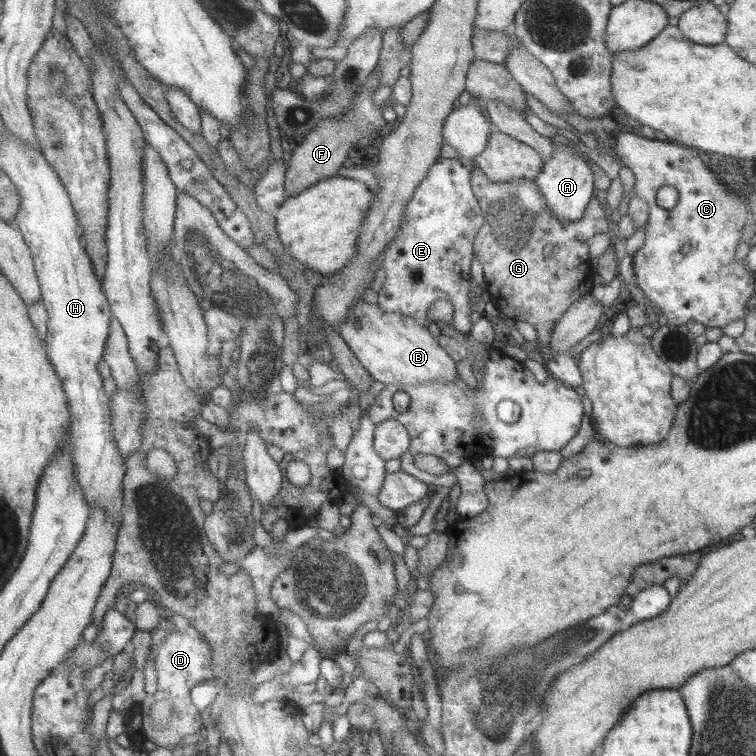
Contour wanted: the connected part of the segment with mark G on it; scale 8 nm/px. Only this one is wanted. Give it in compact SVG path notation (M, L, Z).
M473 167L472 190L480 204L484 224L477 229L476 241L473 242L473 256L483 267L483 281L486 284L485 297L494 306L513 321L525 321L535 327L537 342L542 350L550 344L550 336L556 320L583 293L594 288L592 277L594 264L589 260L587 238L599 232L607 232L610 222L605 218L604 205L600 195L593 196L585 210L576 221L554 217L551 209L545 204L545 198L539 192L537 184L531 180L511 180L511 182L491 182L485 178L483 171Z

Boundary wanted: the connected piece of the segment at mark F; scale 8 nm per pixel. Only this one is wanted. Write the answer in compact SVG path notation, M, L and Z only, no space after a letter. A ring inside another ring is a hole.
M373 71L365 81L364 89L354 100L354 107L349 111L347 116L339 118L327 118L317 126L307 137L304 142L296 148L292 159L288 162L285 188L287 188L287 198L299 196L307 188L319 184L325 178L333 178L347 160L349 152L359 144L363 138L373 137L379 128L386 128L387 120L383 118L381 107L376 101L377 89L382 85L380 76Z

